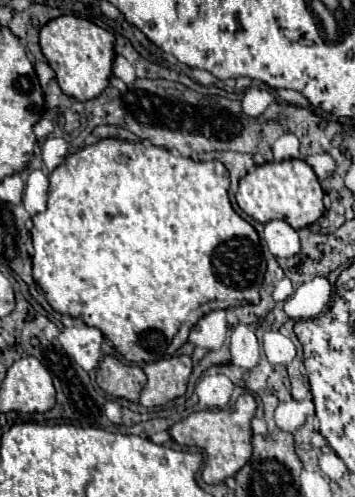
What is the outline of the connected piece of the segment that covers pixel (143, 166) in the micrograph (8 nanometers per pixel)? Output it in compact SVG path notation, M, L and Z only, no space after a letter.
M100 139L94 145L82 147L74 153L70 153L62 165L58 165L50 175L50 193L48 193L48 207L44 213L38 213L32 217L32 243L34 243L34 255L32 255L32 275L36 283L42 287L46 301L50 307L58 313L66 313L70 317L82 319L86 325L94 325L100 329L114 345L114 349L132 363L150 363L160 361L164 357L174 355L188 339L190 329L198 323L202 315L206 315L212 309L228 309L236 305L256 305L260 301L258 289L264 279L266 261L262 255L260 239L256 229L244 221L230 205L228 199L228 171L222 163L210 161L192 161L182 155L176 155L164 147L156 147L152 143L134 143L124 139Z

